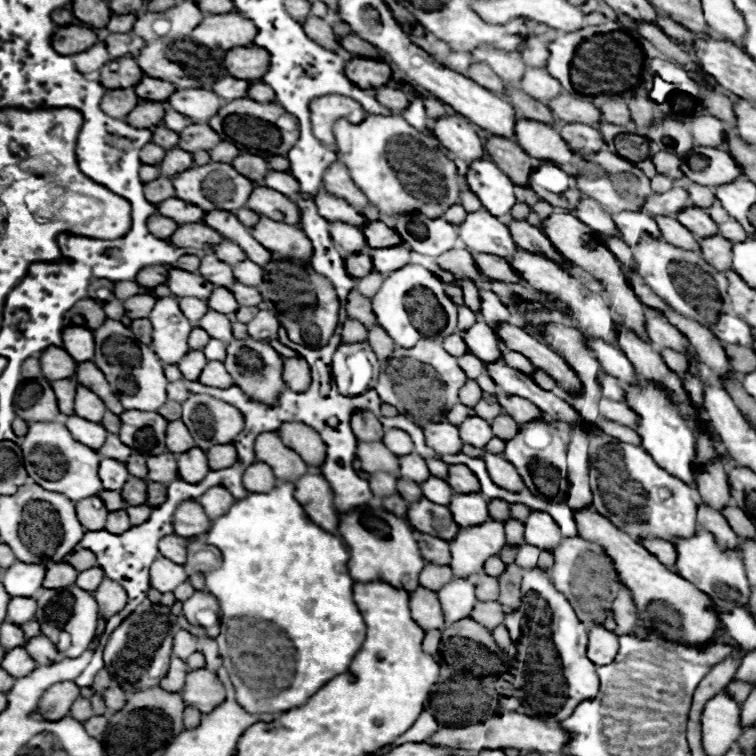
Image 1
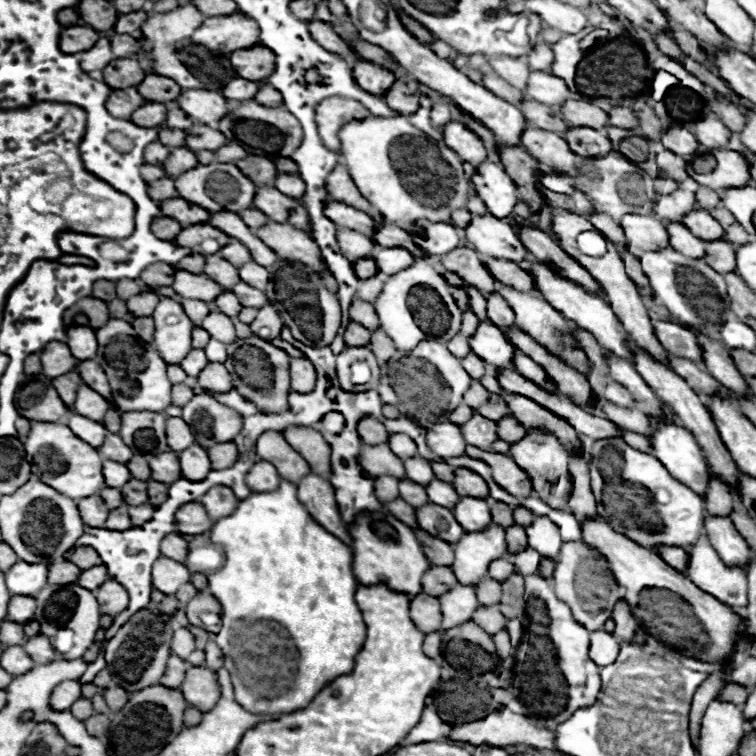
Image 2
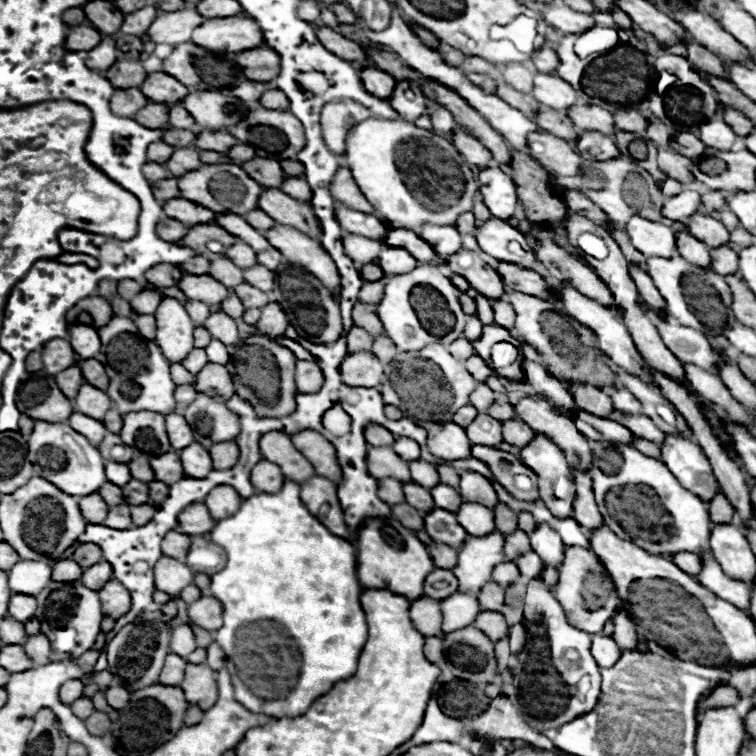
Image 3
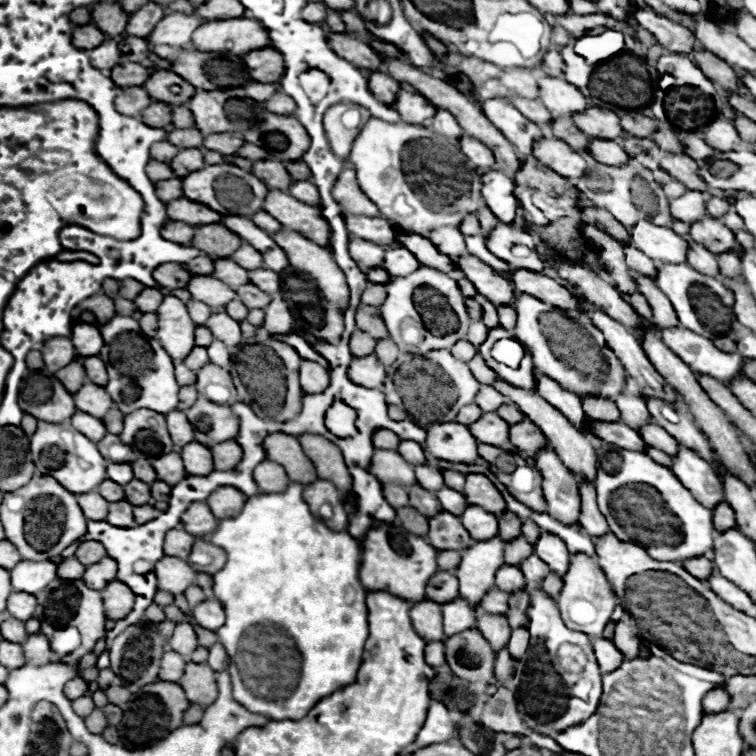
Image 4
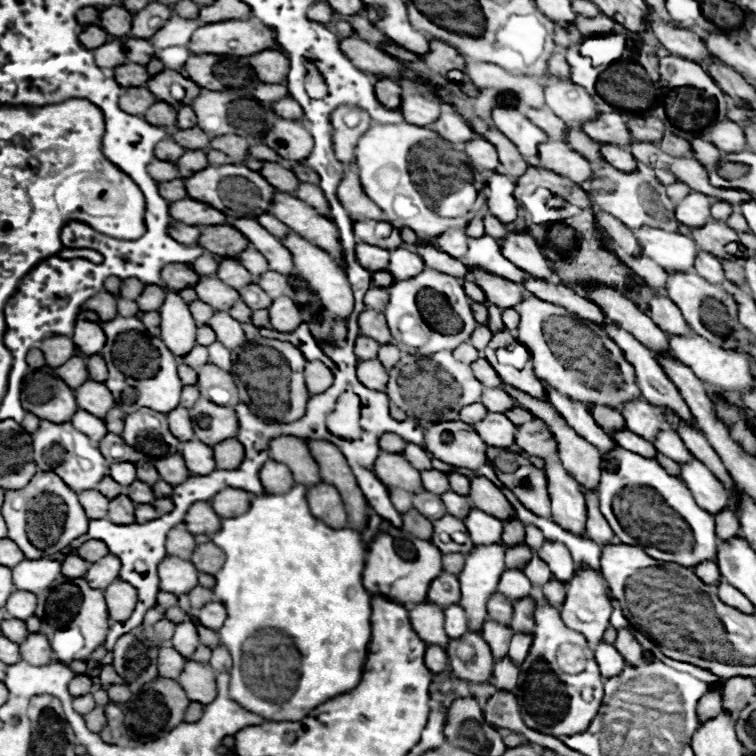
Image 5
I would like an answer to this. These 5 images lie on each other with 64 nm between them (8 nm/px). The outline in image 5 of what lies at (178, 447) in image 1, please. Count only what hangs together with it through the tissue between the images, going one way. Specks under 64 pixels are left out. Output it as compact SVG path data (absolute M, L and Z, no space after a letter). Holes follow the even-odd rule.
M176 408L168 414L168 426L172 430L172 434L180 440L180 442L188 442L194 438L194 430L192 430L192 420L188 418L188 410L184 408Z

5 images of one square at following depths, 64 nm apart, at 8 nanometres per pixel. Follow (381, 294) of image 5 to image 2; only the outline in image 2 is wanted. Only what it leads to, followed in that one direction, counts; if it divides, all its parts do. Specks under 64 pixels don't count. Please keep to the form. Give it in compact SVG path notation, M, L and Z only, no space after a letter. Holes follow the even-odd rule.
M378 272L376 276L372 278L366 278L366 280L360 280L360 286L358 286L358 294L360 298L368 298L368 302L374 302L376 300L376 294L380 294L384 282L386 282L386 274Z

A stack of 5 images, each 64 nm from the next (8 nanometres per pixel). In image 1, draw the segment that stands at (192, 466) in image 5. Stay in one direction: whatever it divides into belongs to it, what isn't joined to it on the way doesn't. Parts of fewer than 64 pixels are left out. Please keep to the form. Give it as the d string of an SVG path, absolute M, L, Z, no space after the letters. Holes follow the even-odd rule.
M192 448L184 454L180 454L180 458L178 458L180 480L190 482L190 484L198 484L208 472L210 472L210 468L208 468L206 454L200 448Z

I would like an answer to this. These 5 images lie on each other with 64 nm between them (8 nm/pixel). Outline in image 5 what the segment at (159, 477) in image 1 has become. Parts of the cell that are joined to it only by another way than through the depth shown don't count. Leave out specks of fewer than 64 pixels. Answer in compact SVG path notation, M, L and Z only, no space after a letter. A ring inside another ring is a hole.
M172 454L172 456L168 456L168 458L160 458L160 460L154 462L154 466L156 466L160 478L162 478L164 482L172 484L172 486L182 484L182 482L188 480L188 476L190 476L190 472L188 472L188 468L186 468L186 464L184 464L184 458L182 458L180 454Z

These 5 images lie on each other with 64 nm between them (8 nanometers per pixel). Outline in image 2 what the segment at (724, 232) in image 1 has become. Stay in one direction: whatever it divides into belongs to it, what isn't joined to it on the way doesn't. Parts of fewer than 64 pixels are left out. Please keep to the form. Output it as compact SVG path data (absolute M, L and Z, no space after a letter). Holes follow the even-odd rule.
M726 224L722 226L724 229L723 239L730 242L733 245L744 245L747 244L747 232L738 224Z

